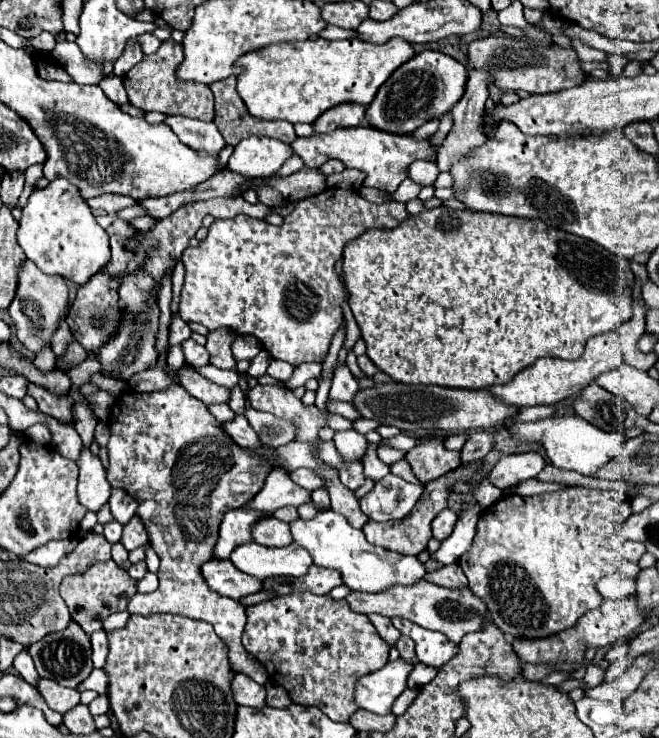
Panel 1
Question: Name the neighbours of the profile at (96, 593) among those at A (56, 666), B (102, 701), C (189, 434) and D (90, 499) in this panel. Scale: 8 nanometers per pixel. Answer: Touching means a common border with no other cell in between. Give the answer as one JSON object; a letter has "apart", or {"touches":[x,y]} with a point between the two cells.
{"A":{"touches":[80,626]},"B":"apart","C":{"touches":[129,600]},"D":"apart"}

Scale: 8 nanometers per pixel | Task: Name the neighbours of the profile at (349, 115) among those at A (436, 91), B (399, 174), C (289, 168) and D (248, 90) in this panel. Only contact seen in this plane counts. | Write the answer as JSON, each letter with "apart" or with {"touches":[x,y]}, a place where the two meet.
{"A":{"touches":[363,115]},"B":{"touches":[338,128]},"C":"apart","D":{"touches":[336,106]}}

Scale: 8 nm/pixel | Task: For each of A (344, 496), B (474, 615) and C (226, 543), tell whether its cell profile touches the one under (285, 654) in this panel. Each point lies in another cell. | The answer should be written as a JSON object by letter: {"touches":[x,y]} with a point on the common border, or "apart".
{"A":"apart","B":{"touches":[353,609]},"C":"apart"}

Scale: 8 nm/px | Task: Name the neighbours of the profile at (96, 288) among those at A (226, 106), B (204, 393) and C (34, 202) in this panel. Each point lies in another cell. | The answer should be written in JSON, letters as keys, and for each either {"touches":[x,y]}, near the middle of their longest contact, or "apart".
{"A":"apart","B":"apart","C":{"touches":[91,277]}}

